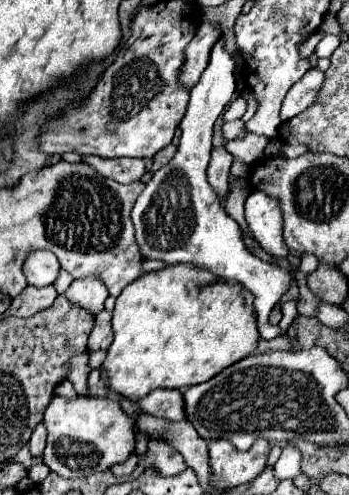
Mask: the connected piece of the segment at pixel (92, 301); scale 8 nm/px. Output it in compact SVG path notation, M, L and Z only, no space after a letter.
M77 279L73 281L73 285L65 291L65 297L73 303L77 303L79 307L91 311L93 315L103 311L103 303L107 299L107 291L105 285L99 279Z

